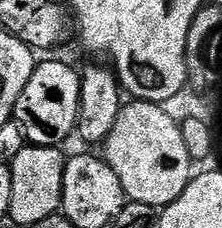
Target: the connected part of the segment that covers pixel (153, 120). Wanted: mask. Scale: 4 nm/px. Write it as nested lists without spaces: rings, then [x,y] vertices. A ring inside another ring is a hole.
[[[140,100],[122,105],[119,120],[115,120],[115,128],[111,128],[103,143],[103,157],[119,176],[126,199],[154,208],[170,206],[195,174],[195,163],[189,157],[187,144],[183,144],[178,119],[165,110],[168,109],[164,105]]]

